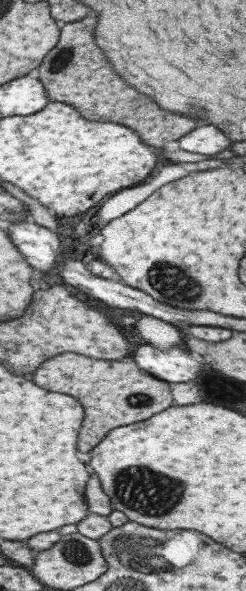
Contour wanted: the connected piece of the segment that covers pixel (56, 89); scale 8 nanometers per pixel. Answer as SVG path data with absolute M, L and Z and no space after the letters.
M82 18L78 22L64 24L60 30L58 44L42 58L40 66L32 72L42 86L48 102L69 104L86 118L86 120L102 120L102 122L120 122L138 134L138 138L148 146L160 148L165 142L178 140L182 134L190 132L196 122L184 118L180 114L164 112L156 104L148 102L140 92L130 90L124 82L112 72L102 52L94 46L94 26L96 18Z

